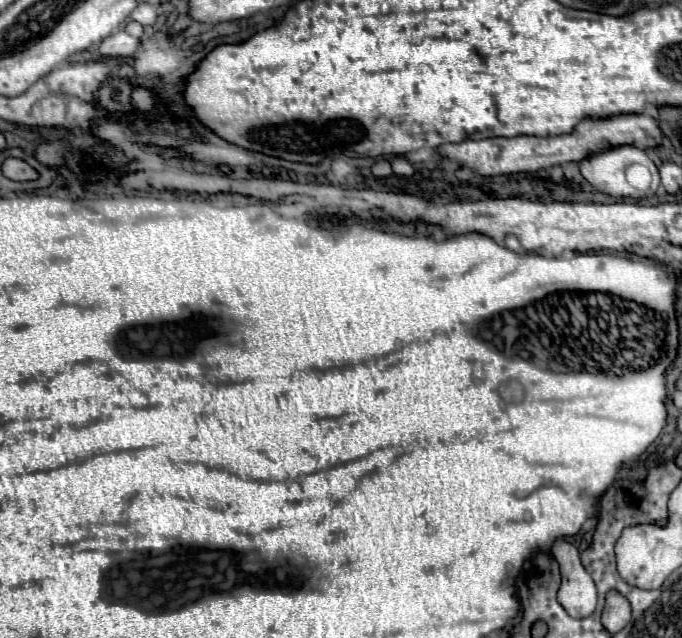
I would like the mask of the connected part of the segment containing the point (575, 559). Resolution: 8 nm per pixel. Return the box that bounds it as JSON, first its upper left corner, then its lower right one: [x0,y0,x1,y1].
[551,538,597,618]

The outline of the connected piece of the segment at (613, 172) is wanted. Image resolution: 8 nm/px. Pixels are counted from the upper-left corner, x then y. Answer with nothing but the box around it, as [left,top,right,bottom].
[579,146,661,198]

